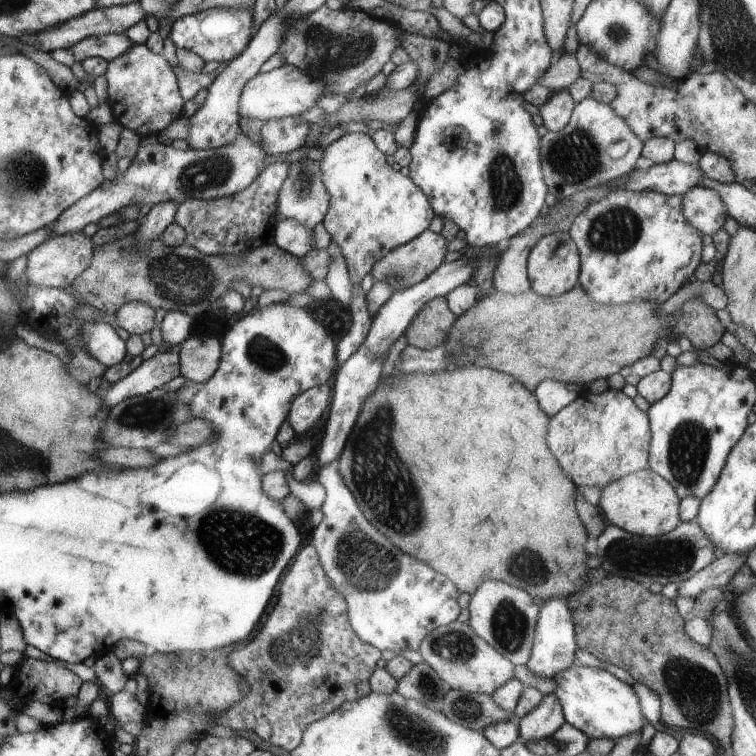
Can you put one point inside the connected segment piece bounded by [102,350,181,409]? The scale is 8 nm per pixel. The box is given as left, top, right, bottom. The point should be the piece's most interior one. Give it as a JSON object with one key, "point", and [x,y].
{"point":[153,373]}

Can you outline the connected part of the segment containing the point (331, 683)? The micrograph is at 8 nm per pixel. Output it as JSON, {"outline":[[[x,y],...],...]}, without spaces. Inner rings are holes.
{"outline":[[[308,541],[281,578],[274,604],[254,634],[254,640],[234,646],[230,654],[230,666],[250,682],[250,694],[225,713],[214,714],[214,722],[232,730],[251,730],[268,744],[294,750],[304,740],[305,730],[313,722],[328,717],[345,702],[357,701],[372,692],[370,679],[372,672],[376,672],[380,656],[380,650],[353,629],[345,596],[325,573],[316,547]]]}

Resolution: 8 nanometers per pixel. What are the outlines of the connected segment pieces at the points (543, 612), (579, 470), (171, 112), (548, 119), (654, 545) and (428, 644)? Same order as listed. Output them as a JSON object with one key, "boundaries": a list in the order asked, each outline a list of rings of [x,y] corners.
{"boundaries":[[[[548,598],[540,606],[538,622],[536,622],[536,638],[533,644],[532,656],[526,666],[530,672],[542,678],[556,677],[568,670],[577,661],[576,623],[573,621],[573,610],[565,598]]],[[[608,388],[600,394],[583,391],[578,398],[550,417],[548,444],[578,490],[589,486],[603,489],[628,474],[648,469],[653,438],[648,413],[636,408],[632,398]]],[[[132,44],[122,56],[109,62],[106,72],[109,105],[113,122],[119,123],[124,129],[136,132],[138,136],[158,136],[170,122],[174,122],[182,112],[182,96],[178,90],[178,78],[168,64],[168,60],[144,45]]],[[[568,89],[555,91],[552,96],[539,107],[539,115],[548,131],[560,132],[570,122],[573,110],[576,108]]],[[[698,520],[681,522],[676,529],[659,537],[641,537],[630,534],[617,526],[607,524],[606,530],[596,540],[596,556],[600,558],[600,567],[608,574],[632,578],[649,587],[653,582],[662,585],[668,582],[684,582],[692,578],[696,572],[710,566],[716,558],[724,556],[724,548],[720,550],[700,528]]],[[[456,620],[440,626],[425,638],[419,649],[421,657],[429,664],[450,689],[466,693],[491,695],[507,682],[516,679],[516,667],[500,651],[478,635],[469,622]]]]}

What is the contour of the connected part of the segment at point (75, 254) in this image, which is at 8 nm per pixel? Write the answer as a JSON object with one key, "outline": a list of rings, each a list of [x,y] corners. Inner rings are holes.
{"outline":[[[82,231],[52,236],[26,255],[28,260],[23,279],[34,286],[69,288],[93,264],[95,250],[92,237],[86,236]]]}

